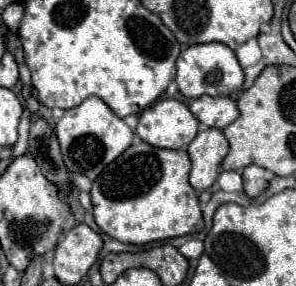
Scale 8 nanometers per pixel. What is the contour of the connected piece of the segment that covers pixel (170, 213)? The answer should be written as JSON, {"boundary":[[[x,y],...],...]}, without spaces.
{"boundary":[[[143,141],[131,145],[93,181],[91,203],[103,233],[133,245],[173,239],[203,229],[201,205],[189,183],[191,161],[183,149],[157,149]]]}

